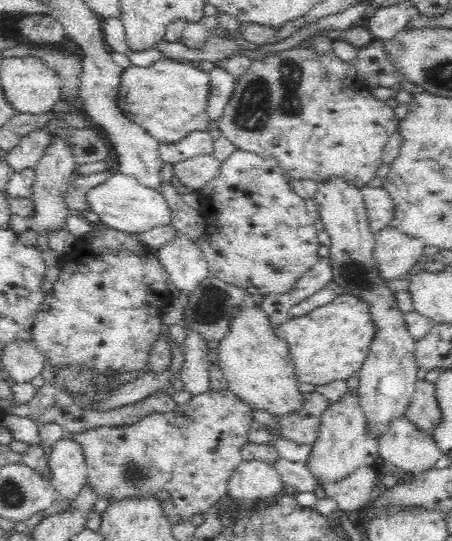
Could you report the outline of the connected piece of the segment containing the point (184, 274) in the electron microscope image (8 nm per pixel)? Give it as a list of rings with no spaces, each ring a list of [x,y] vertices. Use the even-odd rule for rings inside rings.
[[[177,233],[175,239],[167,241],[161,249],[157,250],[157,260],[159,260],[161,266],[167,270],[170,282],[175,285],[183,297],[188,298],[191,293],[199,287],[199,283],[210,276],[208,263],[206,263],[206,259],[204,258],[201,248],[198,246],[198,242],[180,233]]]

